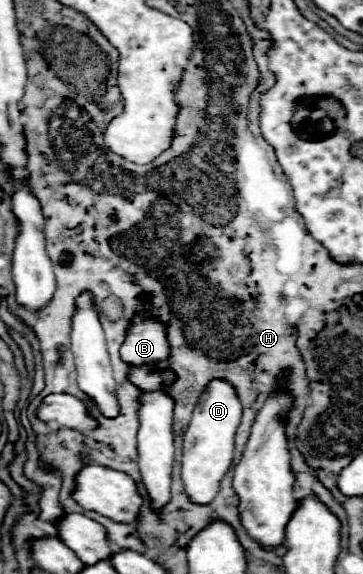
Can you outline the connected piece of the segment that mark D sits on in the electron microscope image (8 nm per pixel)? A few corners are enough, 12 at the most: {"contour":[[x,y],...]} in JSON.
{"contour":[[214,378],[182,440],[182,482],[208,504],[234,458],[236,388]]}

